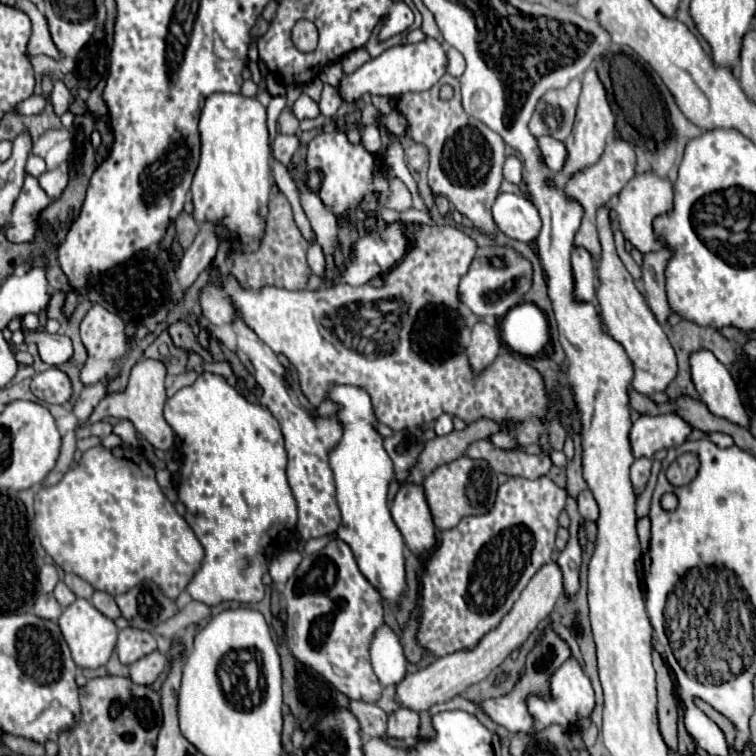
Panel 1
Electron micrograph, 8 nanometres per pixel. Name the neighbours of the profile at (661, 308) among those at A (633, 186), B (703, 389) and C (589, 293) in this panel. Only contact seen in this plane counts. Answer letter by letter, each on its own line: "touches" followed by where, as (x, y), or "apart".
A: touches (654, 251)
B: apart
C: apart

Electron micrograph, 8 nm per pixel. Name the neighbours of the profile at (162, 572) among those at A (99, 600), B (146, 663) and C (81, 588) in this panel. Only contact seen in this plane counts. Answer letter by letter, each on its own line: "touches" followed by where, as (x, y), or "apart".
A: touches (106, 592)
B: apart
C: touches (82, 578)

